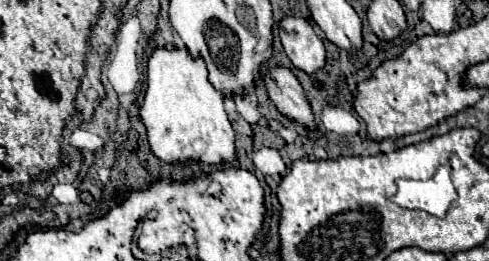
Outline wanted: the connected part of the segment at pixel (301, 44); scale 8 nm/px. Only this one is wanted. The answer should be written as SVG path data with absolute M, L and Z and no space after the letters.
M285 17L279 23L279 37L291 63L305 71L315 73L325 65L325 47L311 23L303 17Z

